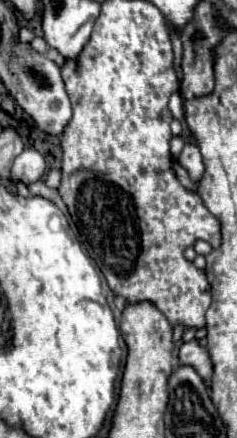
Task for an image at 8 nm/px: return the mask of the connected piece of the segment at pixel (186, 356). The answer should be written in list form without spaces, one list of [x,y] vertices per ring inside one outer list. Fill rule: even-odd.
[[[196,338],[190,342],[184,342],[180,346],[180,354],[178,354],[178,362],[182,366],[194,366],[194,370],[198,370],[200,378],[206,382],[206,386],[210,388],[210,380],[212,380],[212,362],[210,362],[210,354],[208,348],[202,346]]]

